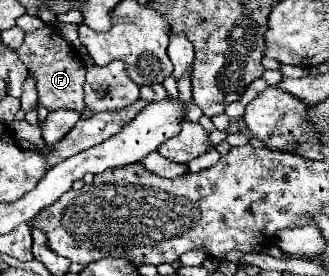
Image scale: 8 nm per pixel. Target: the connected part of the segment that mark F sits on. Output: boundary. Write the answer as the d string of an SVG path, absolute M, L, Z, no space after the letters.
M46 25L36 31L28 31L24 43L16 49L18 57L26 63L28 71L36 77L38 103L48 107L48 111L56 109L84 109L84 73L86 65L80 55L56 33L54 27Z

